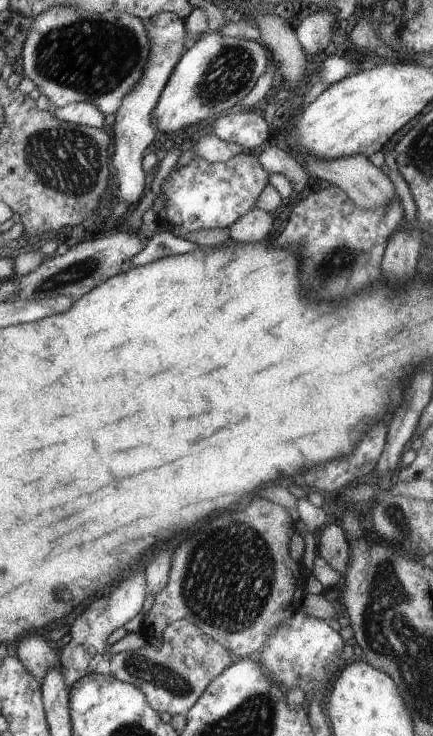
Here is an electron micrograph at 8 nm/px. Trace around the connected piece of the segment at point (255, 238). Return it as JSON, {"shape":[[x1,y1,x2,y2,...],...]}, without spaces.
{"shape":[[255,206,246,215,242,215,234,224,231,224,230,240,239,243,257,243,266,240,274,230,276,221,279,220,274,218,273,213]]}

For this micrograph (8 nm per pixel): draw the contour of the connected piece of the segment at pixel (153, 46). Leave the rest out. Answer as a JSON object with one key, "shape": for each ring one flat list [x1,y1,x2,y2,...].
{"shape":[[163,12,151,16,144,22,151,42,148,53,150,60,143,70,144,76,140,80,140,84,124,98,122,106,115,112,109,125,115,136,112,166,114,166,115,174,118,174,118,197,126,201,129,206,144,196,144,189,149,180,149,174,142,166,142,156,144,156,144,149,154,142,154,136,156,136,156,125,153,119,155,102,168,82,172,71,175,70,177,62,193,43,187,35,185,20,175,12]]}

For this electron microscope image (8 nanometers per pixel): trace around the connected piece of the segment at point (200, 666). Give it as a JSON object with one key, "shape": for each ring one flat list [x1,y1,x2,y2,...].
{"shape":[[187,620,172,621,163,632,163,643,159,649,146,645,141,649,122,651,112,655,110,672,121,681,135,684,147,695,151,707,156,712,186,715,203,696,212,682,228,667,236,657,225,649,219,641,209,637,200,627]]}

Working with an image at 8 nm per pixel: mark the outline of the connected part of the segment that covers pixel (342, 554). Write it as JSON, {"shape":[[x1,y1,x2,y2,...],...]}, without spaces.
{"shape":[[328,524,320,532,316,554,334,570,344,574,350,564,351,545,345,530,336,524]]}

